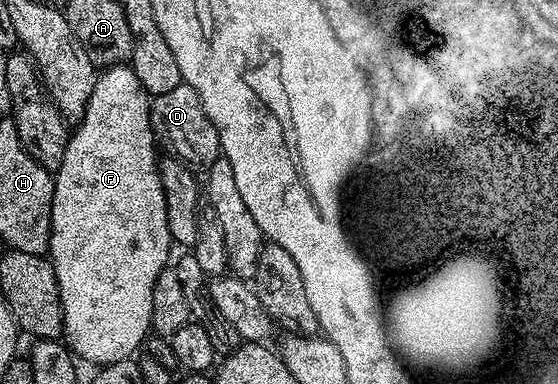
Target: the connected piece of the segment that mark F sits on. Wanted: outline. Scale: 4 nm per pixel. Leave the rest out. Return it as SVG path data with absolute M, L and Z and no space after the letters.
M121 64L119 66L109 66L97 77L94 84L94 92L90 96L90 100L86 104L84 109L83 118L79 119L78 125L80 126L71 131L68 143L66 144L66 156L62 156L62 164L54 172L56 183L54 184L54 200L52 201L52 239L48 242L48 248L50 251L50 261L54 272L56 273L56 279L58 280L58 292L60 293L60 303L62 304L62 316L64 317L64 334L66 335L67 345L70 347L73 355L77 359L83 360L85 358L88 362L96 362L95 364L107 364L109 362L117 362L123 358L132 358L135 355L135 350L145 345L146 339L149 337L152 330L152 309L154 308L154 284L156 283L156 277L164 271L169 265L168 253L174 250L174 243L170 236L170 220L168 219L168 197L164 191L164 178L160 174L160 163L158 161L158 153L156 154L156 146L158 150L158 139L155 132L152 131L152 103L150 101L150 95L144 91L142 84L138 80L138 76L132 71L131 65Z

